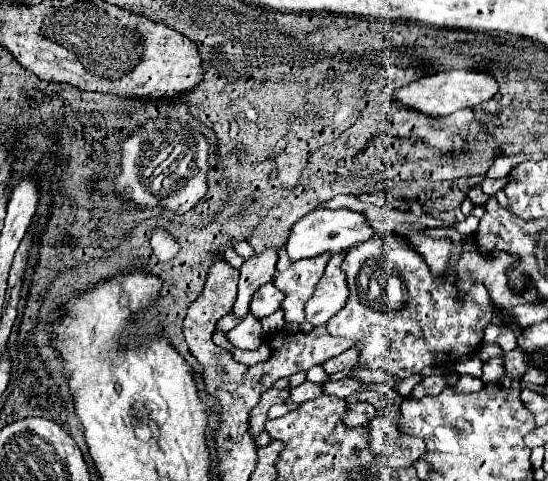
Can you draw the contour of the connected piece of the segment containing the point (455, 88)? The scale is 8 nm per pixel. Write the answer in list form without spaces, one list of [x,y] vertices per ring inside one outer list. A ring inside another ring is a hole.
[[[438,71],[432,75],[426,75],[406,87],[400,87],[396,91],[396,97],[400,103],[418,109],[426,115],[450,115],[458,109],[466,109],[472,105],[480,105],[488,99],[492,99],[498,91],[498,81],[488,71]]]

